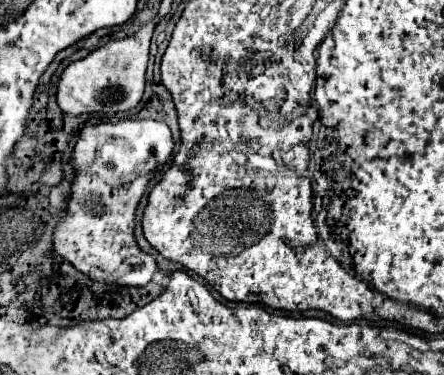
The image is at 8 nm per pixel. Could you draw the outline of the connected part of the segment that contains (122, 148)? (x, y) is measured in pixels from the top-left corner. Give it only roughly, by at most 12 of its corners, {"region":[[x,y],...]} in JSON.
{"region":[[165,121],[85,125],[53,249],[147,285],[135,209],[173,155]]}

